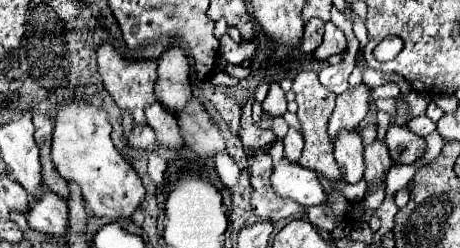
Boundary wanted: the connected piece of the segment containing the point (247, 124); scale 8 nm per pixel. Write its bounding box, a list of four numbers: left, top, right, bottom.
[240,101,276,149]

